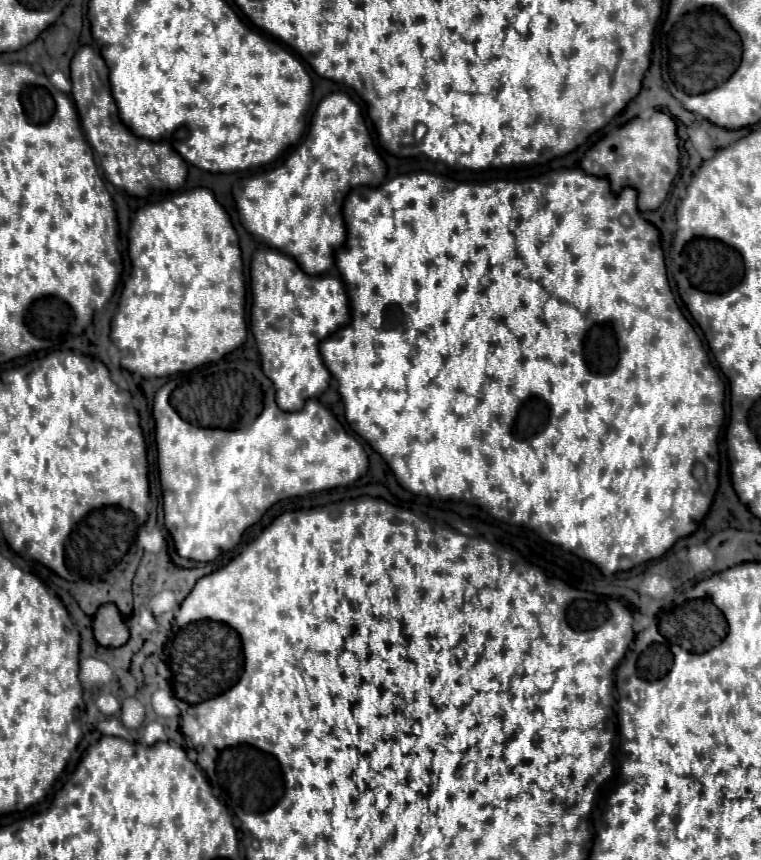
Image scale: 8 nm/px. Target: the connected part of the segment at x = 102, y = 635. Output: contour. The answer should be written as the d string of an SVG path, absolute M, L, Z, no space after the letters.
M114 603L102 605L94 615L94 637L102 647L120 647L128 641L130 631Z

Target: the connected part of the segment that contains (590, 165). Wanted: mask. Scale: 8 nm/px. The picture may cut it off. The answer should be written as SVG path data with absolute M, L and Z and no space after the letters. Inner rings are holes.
M654 111L650 119L632 119L624 127L616 129L614 133L592 145L580 161L580 167L590 175L608 177L614 191L620 191L626 185L638 189L640 211L658 209L666 199L674 177L680 171L676 121L662 111Z

